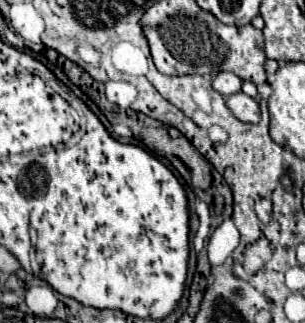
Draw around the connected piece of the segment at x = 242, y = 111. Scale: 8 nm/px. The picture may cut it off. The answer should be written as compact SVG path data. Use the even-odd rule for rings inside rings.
M233 93L225 99L225 105L229 111L245 123L257 123L259 121L259 103L253 97L247 97L245 93Z

